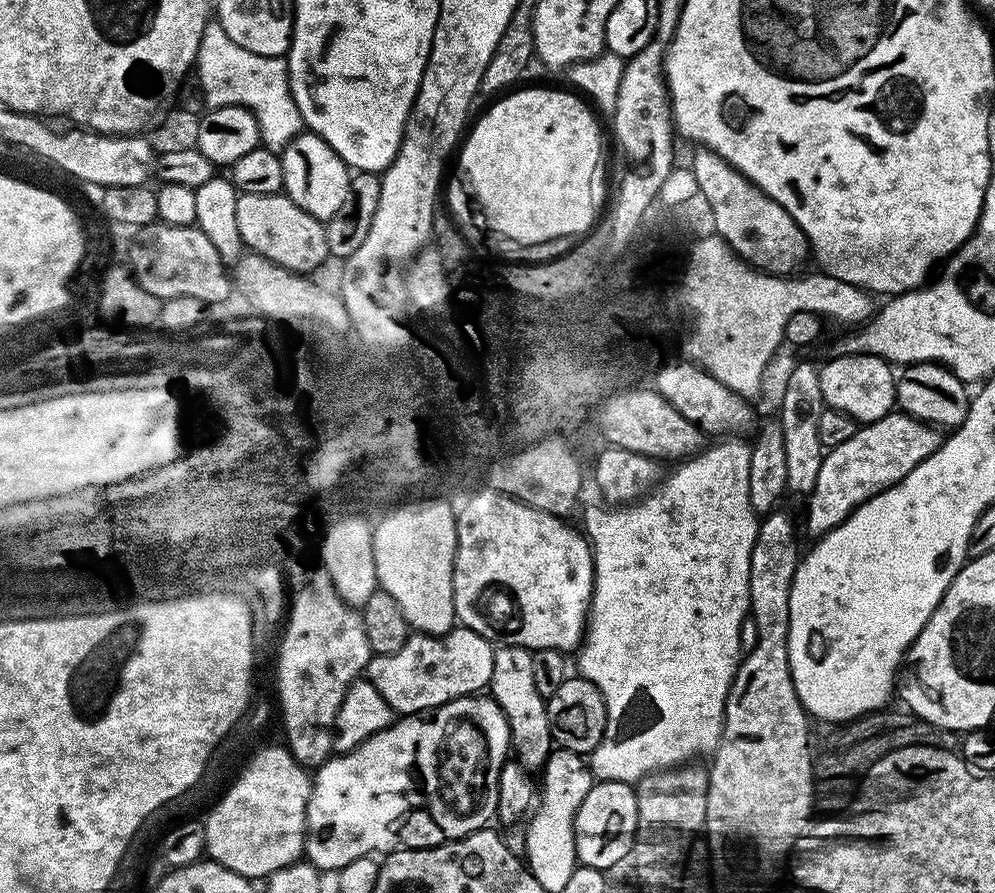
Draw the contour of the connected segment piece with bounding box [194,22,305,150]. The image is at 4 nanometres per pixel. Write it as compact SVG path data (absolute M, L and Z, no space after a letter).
M210 22L202 34L196 55L195 71L199 72L205 102L209 109L227 104L249 108L256 115L261 141L273 150L283 149L305 127L288 81L287 59L259 56L234 42L218 22Z

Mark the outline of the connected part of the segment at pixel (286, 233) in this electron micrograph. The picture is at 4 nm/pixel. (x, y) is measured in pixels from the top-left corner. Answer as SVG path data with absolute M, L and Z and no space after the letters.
M283 191L274 194L239 193L238 203L234 206L234 218L238 222L238 234L242 234L242 242L248 252L256 252L262 258L282 266L297 274L316 274L324 263L330 260L326 246L325 221L314 218L314 214L306 214L298 202L294 202Z

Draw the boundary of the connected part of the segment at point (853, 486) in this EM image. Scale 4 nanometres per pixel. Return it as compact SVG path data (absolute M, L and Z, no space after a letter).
M893 410L882 418L869 420L863 426L857 427L856 433L842 446L834 446L824 453L824 461L818 470L817 481L814 482L812 493L806 499L808 506L808 532L812 538L819 538L840 525L851 512L861 508L870 498L885 492L890 486L902 482L914 466L926 462L934 450L938 450L942 443L941 429L935 424L923 424L921 420L915 420L913 416L907 416L904 412Z

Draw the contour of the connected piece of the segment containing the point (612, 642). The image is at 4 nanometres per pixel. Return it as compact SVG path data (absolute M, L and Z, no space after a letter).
M724 438L721 444L705 447L704 451L677 463L672 473L665 475L660 483L648 493L647 496L635 501L625 503L623 506L604 506L608 508L588 508L584 512L584 528L587 539L590 541L592 549L592 606L588 610L588 623L586 625L586 635L578 649L578 655L575 657L579 675L585 680L594 682L602 694L602 698L608 707L608 725L604 731L604 741L590 754L590 767L592 775L597 781L617 780L623 784L635 785L636 781L647 776L649 772L655 772L661 768L678 768L689 762L699 761L699 756L711 757L715 753L716 747L720 744L720 737L724 734L724 711L726 710L726 698L730 686L736 677L736 671L742 659L739 635L742 634L742 624L750 616L750 550L754 550L756 541L756 529L758 527L758 513L750 506L750 458L752 457L752 446L744 438Z

